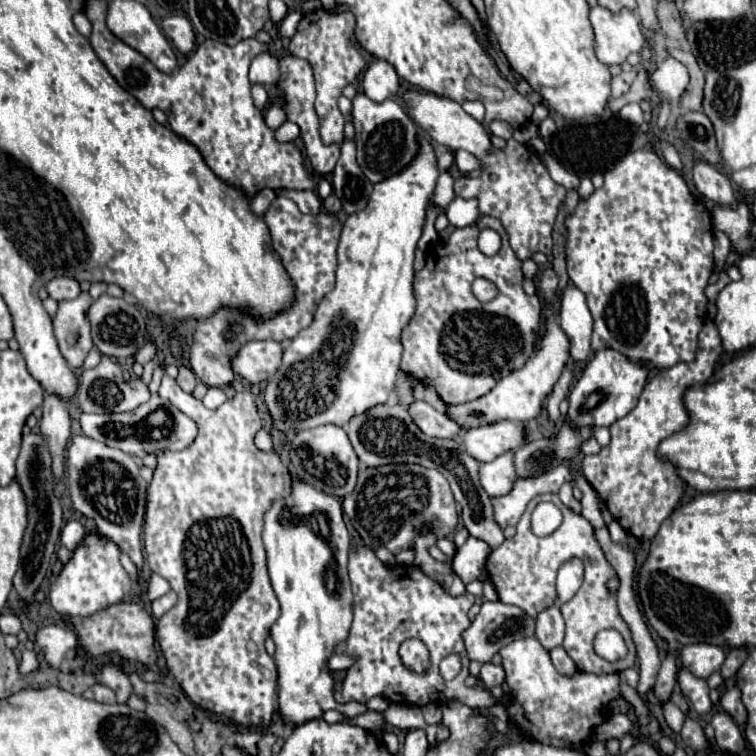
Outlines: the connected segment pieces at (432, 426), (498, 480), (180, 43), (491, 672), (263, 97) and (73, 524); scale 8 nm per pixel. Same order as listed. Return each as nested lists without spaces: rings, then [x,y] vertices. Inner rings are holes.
[[[413,402],[409,406],[409,414],[419,430],[431,438],[455,438],[461,428],[445,414],[437,412],[427,402]]]
[[[513,450],[509,454],[503,454],[495,458],[493,462],[481,464],[479,476],[481,476],[481,486],[487,490],[491,498],[505,496],[511,492],[513,482],[517,480],[515,470],[513,470]]]
[[[167,16],[159,20],[159,28],[163,30],[163,34],[171,40],[171,44],[187,54],[193,50],[195,46],[195,34],[191,28],[191,22],[185,16]]]
[[[483,664],[481,666],[481,672],[479,672],[479,680],[483,684],[483,688],[491,690],[493,686],[501,686],[503,680],[505,680],[505,672],[501,666],[495,666],[495,664]]]
[[[255,84],[251,92],[253,92],[255,108],[257,108],[259,112],[263,112],[263,110],[265,110],[265,106],[267,106],[267,92],[265,92],[265,88],[263,88],[261,84]]]
[[[71,520],[71,522],[67,522],[65,528],[61,530],[61,546],[67,546],[69,550],[75,550],[83,536],[85,536],[83,524],[77,522],[77,520]]]

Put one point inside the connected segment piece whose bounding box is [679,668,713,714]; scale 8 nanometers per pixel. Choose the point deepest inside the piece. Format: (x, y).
(697, 692)

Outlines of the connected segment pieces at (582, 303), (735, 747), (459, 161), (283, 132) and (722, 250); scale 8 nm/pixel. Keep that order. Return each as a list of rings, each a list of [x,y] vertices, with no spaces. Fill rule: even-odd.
[[[567,286],[563,290],[559,324],[569,338],[571,358],[575,358],[577,364],[583,364],[591,354],[593,318],[587,308],[585,294],[577,286]]]
[[[715,712],[711,726],[715,728],[715,740],[717,740],[719,748],[729,750],[729,752],[741,752],[745,748],[743,734],[741,734],[739,726],[735,724],[735,720],[729,718],[729,714]]]
[[[457,150],[457,152],[455,152],[455,164],[459,166],[461,172],[477,170],[477,158],[473,158],[473,154],[469,154],[469,152],[465,152],[465,150]]]
[[[285,122],[275,130],[275,138],[277,142],[293,142],[299,138],[299,128],[293,122]]]
[[[714,231],[714,272],[719,273],[724,270],[730,248],[729,238],[721,231]]]

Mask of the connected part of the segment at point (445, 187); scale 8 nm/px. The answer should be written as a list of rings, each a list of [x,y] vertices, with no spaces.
[[[441,172],[431,202],[435,206],[439,206],[439,208],[447,208],[453,198],[455,198],[455,194],[453,194],[453,178],[451,178],[449,172]]]

